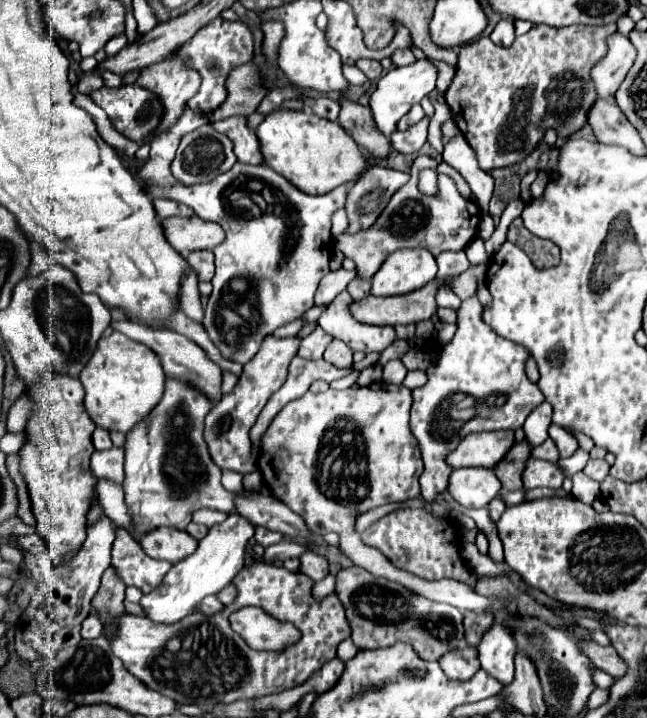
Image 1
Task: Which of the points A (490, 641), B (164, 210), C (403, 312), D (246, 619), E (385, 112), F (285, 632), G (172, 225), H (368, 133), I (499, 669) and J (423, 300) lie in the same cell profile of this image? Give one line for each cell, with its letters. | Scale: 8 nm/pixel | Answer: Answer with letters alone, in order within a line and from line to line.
A I
B
C J
D F
E
G
H

